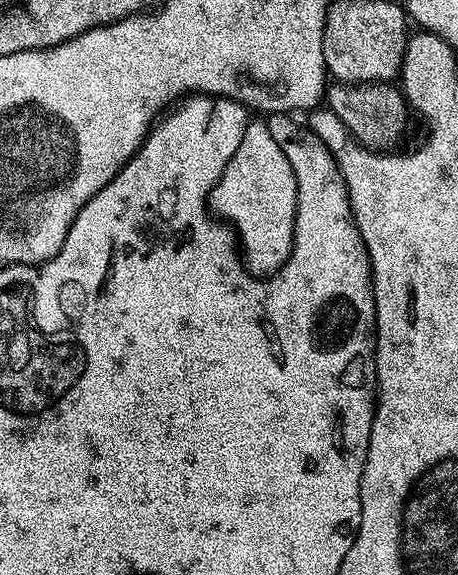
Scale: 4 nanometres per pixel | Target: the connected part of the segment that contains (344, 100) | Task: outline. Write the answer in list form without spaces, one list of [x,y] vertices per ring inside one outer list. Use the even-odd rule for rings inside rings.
[[[332,81],[325,91],[325,102],[331,111],[345,124],[348,135],[360,146],[380,152],[390,151],[403,138],[407,130],[409,107],[400,87],[386,82],[345,82]]]

